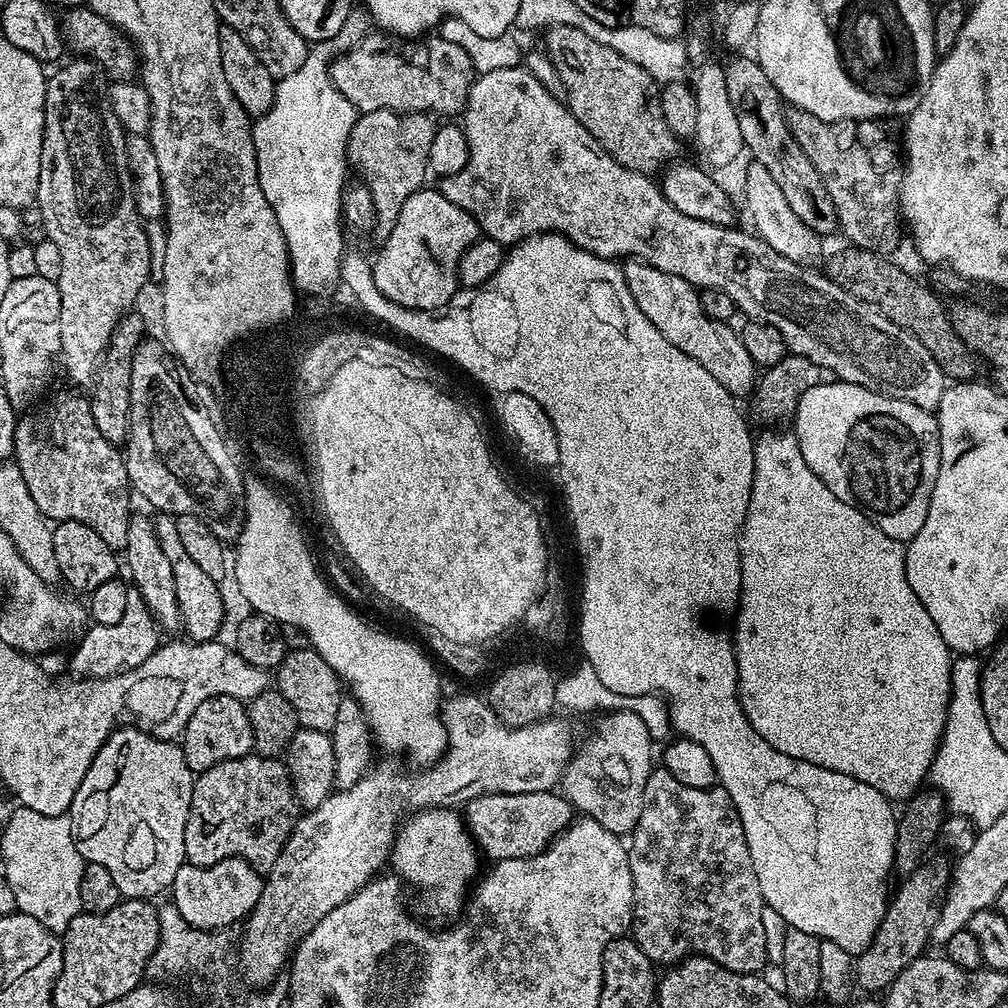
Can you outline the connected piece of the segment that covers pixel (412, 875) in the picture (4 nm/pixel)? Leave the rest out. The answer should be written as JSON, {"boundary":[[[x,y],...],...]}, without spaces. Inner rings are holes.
{"boundary":[[[451,807],[430,808],[421,810],[408,819],[399,825],[396,840],[392,844],[391,871],[405,885],[413,884],[416,888],[424,888],[428,895],[424,900],[424,908],[430,915],[459,917],[481,871],[479,868],[480,860],[482,861],[463,815]]]}

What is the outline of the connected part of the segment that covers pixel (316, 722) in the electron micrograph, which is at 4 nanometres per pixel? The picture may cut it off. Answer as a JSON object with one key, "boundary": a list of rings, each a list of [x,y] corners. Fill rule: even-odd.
{"boundary":[[[310,646],[293,647],[274,672],[274,688],[290,705],[294,706],[300,728],[331,733],[338,718],[338,706],[342,695],[342,681],[336,672]]]}

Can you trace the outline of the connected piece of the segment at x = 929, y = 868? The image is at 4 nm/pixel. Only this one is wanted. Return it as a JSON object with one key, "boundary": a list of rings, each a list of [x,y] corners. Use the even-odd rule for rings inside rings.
{"boundary":[[[932,860],[920,865],[913,872],[907,873],[903,877],[904,880],[900,884],[900,889],[895,889],[894,895],[888,901],[888,913],[882,918],[882,922],[878,926],[878,930],[874,934],[874,938],[870,942],[870,946],[859,953],[854,960],[854,984],[857,989],[860,988],[864,994],[880,994],[887,989],[888,985],[894,982],[894,978],[898,978],[898,974],[902,974],[902,970],[906,970],[906,966],[910,966],[910,962],[914,962],[919,956],[925,955],[927,944],[932,940],[932,930],[934,922],[938,920],[940,913],[940,905],[944,903],[944,895],[948,892],[948,886],[952,882],[953,865],[947,864],[944,860]]]}

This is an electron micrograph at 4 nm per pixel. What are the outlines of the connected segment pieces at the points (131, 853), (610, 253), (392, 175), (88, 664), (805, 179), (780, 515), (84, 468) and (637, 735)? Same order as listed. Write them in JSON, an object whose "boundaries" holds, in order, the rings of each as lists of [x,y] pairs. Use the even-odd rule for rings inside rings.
{"boundaries":[[[[121,726],[109,736],[108,741],[98,750],[94,762],[90,762],[90,770],[86,770],[86,778],[82,778],[82,786],[78,786],[78,794],[74,794],[74,802],[70,809],[70,819],[72,821],[72,831],[76,837],[78,854],[87,863],[98,863],[106,867],[107,873],[114,878],[114,883],[120,891],[121,897],[130,900],[148,900],[156,898],[159,892],[167,893],[174,882],[174,874],[178,874],[180,867],[185,864],[184,859],[184,839],[186,838],[186,818],[190,814],[190,802],[192,801],[192,791],[196,781],[190,766],[184,757],[184,749],[179,743],[170,740],[160,740],[157,736],[151,736],[149,732],[144,732],[140,728],[131,726]]],[[[524,66],[479,73],[468,95],[468,105],[465,106],[462,113],[462,127],[466,134],[470,158],[466,162],[466,166],[462,170],[458,170],[458,174],[443,177],[439,181],[438,190],[446,198],[450,198],[450,202],[454,202],[454,206],[466,210],[466,214],[474,217],[481,233],[487,239],[496,240],[505,246],[515,246],[521,240],[530,239],[531,236],[541,236],[544,232],[558,232],[574,241],[582,250],[592,252],[607,260],[613,258],[645,260],[647,264],[658,270],[666,270],[666,274],[678,274],[678,278],[686,278],[686,282],[690,282],[697,290],[717,288],[730,294],[730,298],[734,298],[737,309],[741,313],[745,312],[748,320],[770,322],[770,326],[779,330],[782,338],[786,338],[786,346],[791,355],[810,358],[810,362],[818,362],[818,366],[826,366],[829,370],[834,370],[837,381],[845,384],[857,384],[890,398],[914,402],[914,406],[930,413],[935,413],[939,409],[946,387],[946,377],[944,371],[938,366],[938,362],[934,362],[934,354],[930,354],[930,350],[926,350],[926,346],[922,346],[922,342],[918,342],[918,338],[914,338],[914,334],[910,334],[905,328],[894,326],[894,322],[890,322],[890,318],[886,318],[866,302],[854,298],[854,294],[842,290],[833,280],[828,279],[823,271],[812,266],[796,264],[790,258],[783,257],[777,250],[774,250],[774,247],[768,245],[751,231],[748,231],[749,233],[739,232],[739,227],[736,226],[723,228],[710,222],[698,222],[694,218],[686,218],[686,214],[682,214],[682,210],[674,210],[674,206],[670,206],[670,202],[661,192],[659,183],[651,175],[635,172],[618,163],[594,138],[594,134],[590,134],[590,130],[586,130],[586,126],[582,126],[582,122],[578,122],[578,118],[574,118],[567,103],[560,103],[554,99],[542,86],[542,82],[534,74],[528,72]]],[[[370,110],[357,115],[348,139],[348,158],[351,167],[360,171],[359,179],[372,192],[376,204],[374,232],[377,237],[390,234],[398,218],[398,210],[402,210],[402,202],[425,187],[427,180],[424,179],[430,176],[430,142],[434,142],[437,127],[437,121],[426,112]]],[[[135,590],[129,591],[126,611],[123,612],[121,620],[114,622],[114,626],[92,624],[83,633],[84,641],[77,646],[76,653],[72,656],[72,668],[76,671],[73,673],[80,678],[101,680],[137,668],[142,662],[146,662],[146,658],[150,658],[150,654],[154,654],[154,650],[162,640],[160,635],[162,635],[161,629],[143,594]]],[[[736,54],[732,61],[723,65],[726,78],[726,93],[737,114],[739,129],[744,139],[747,155],[757,164],[766,168],[766,174],[778,184],[786,198],[787,205],[821,238],[827,238],[839,229],[840,219],[834,210],[834,202],[830,198],[830,190],[826,190],[826,182],[818,174],[814,162],[806,158],[806,150],[798,146],[794,134],[790,134],[790,126],[784,117],[785,101],[780,99],[780,91],[766,78],[762,66],[755,59]]],[[[795,431],[764,432],[755,437],[754,482],[750,490],[750,506],[740,531],[740,607],[736,609],[734,621],[740,705],[750,726],[758,730],[758,734],[762,734],[774,750],[826,770],[838,770],[838,774],[850,774],[850,778],[858,778],[858,782],[866,782],[866,786],[874,786],[874,790],[892,802],[907,801],[916,795],[921,787],[919,784],[929,779],[932,760],[940,749],[940,739],[948,717],[954,659],[942,634],[938,634],[938,626],[934,626],[934,618],[926,614],[926,606],[918,602],[918,594],[914,594],[910,582],[906,580],[904,550],[905,545],[901,541],[890,538],[890,534],[882,534],[882,530],[878,530],[875,522],[864,512],[830,494],[822,478],[806,466]]],[[[76,392],[58,393],[44,416],[44,429],[41,432],[32,429],[32,420],[28,416],[30,415],[21,415],[16,421],[14,462],[18,470],[22,470],[22,478],[26,478],[26,490],[30,490],[34,506],[38,506],[38,510],[42,510],[42,514],[50,522],[77,520],[90,526],[90,530],[94,530],[98,538],[102,538],[102,542],[106,542],[106,546],[110,546],[113,552],[123,553],[128,546],[130,522],[134,515],[134,492],[128,482],[128,471],[121,449],[107,441],[95,426],[89,397],[79,396]]],[[[609,711],[599,717],[600,725],[596,733],[575,749],[574,755],[564,767],[562,777],[562,795],[577,813],[583,814],[587,819],[598,822],[615,836],[627,837],[636,828],[638,818],[642,814],[642,798],[646,790],[646,778],[652,773],[652,748],[654,741],[646,730],[646,722],[638,718],[636,712]]]]}

